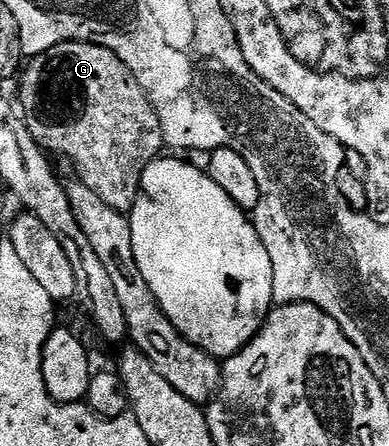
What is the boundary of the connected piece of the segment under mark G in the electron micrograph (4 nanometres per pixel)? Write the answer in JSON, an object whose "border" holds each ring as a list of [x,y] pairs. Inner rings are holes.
{"border":[[[62,43],[34,56],[22,68],[18,83],[18,110],[40,147],[52,156],[68,159],[79,174],[76,175],[78,182],[93,189],[105,205],[124,213],[130,212],[136,195],[140,194],[139,182],[145,169],[160,158],[162,151],[159,150],[165,147],[161,121],[133,73],[129,73],[126,65],[109,49],[92,43]]]}

